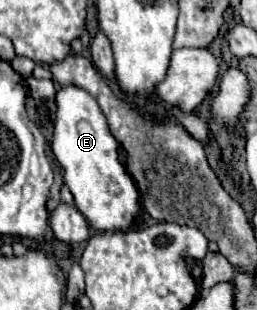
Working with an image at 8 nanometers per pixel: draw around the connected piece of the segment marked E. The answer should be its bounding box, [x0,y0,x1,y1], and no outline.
[52,85,140,231]

